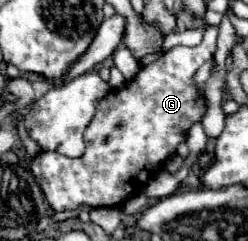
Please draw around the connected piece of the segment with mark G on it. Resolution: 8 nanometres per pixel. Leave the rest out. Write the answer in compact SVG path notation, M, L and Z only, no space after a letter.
M208 27L204 33L204 39L196 47L172 47L166 55L160 59L142 65L132 81L128 81L124 87L110 91L96 109L94 119L84 131L84 143L86 151L82 157L64 157L56 151L42 151L32 161L32 175L42 187L46 201L54 211L66 211L66 209L78 209L80 205L86 207L116 207L124 203L128 197L140 193L150 179L152 173L164 167L164 161L172 155L176 155L176 147L186 141L186 135L190 127L206 115L206 99L202 95L202 89L198 89L192 81L194 73L200 69L200 65L214 57L216 53L216 37L218 27Z

